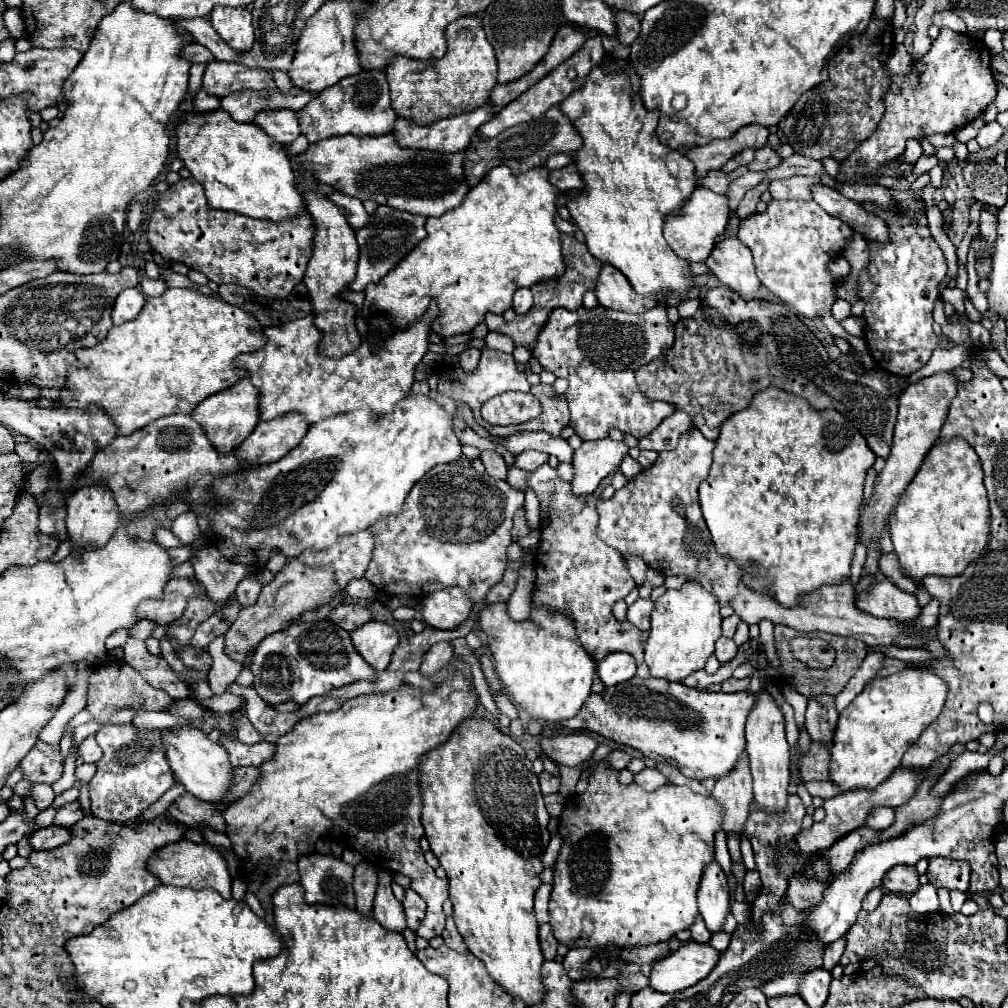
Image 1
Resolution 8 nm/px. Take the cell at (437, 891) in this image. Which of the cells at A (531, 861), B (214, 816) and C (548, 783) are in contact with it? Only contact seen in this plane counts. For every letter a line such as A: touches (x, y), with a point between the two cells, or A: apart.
A: touches (419, 770)
B: touches (224, 819)
C: apart

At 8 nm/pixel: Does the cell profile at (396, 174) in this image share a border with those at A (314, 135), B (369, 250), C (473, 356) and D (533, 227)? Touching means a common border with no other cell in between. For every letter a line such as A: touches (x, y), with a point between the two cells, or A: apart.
A: touches (351, 134)
B: touches (403, 210)
C: apart
D: touches (452, 208)

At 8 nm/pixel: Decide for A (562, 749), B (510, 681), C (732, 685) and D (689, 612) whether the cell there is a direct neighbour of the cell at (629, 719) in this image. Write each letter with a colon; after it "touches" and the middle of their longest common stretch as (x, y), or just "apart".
A: touches (579, 730)
B: touches (578, 712)
C: touches (733, 692)
D: touches (667, 679)

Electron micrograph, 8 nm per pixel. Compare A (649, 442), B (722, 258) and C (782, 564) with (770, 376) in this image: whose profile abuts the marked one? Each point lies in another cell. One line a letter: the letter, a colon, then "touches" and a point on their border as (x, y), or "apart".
A: touches (687, 414)
B: touches (738, 294)
C: touches (810, 405)

